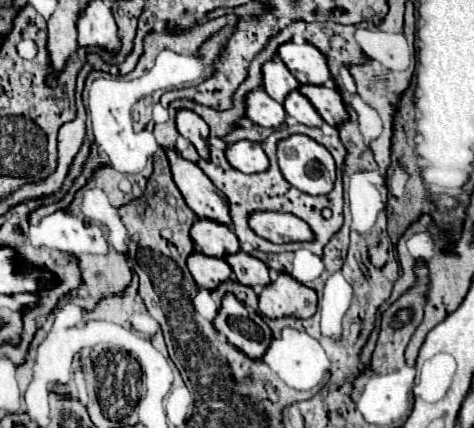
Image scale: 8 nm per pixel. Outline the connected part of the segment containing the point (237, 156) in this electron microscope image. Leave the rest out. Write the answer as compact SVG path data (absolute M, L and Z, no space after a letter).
M236 141L226 147L228 163L242 173L260 173L268 169L268 157L262 151L260 143L254 141Z

